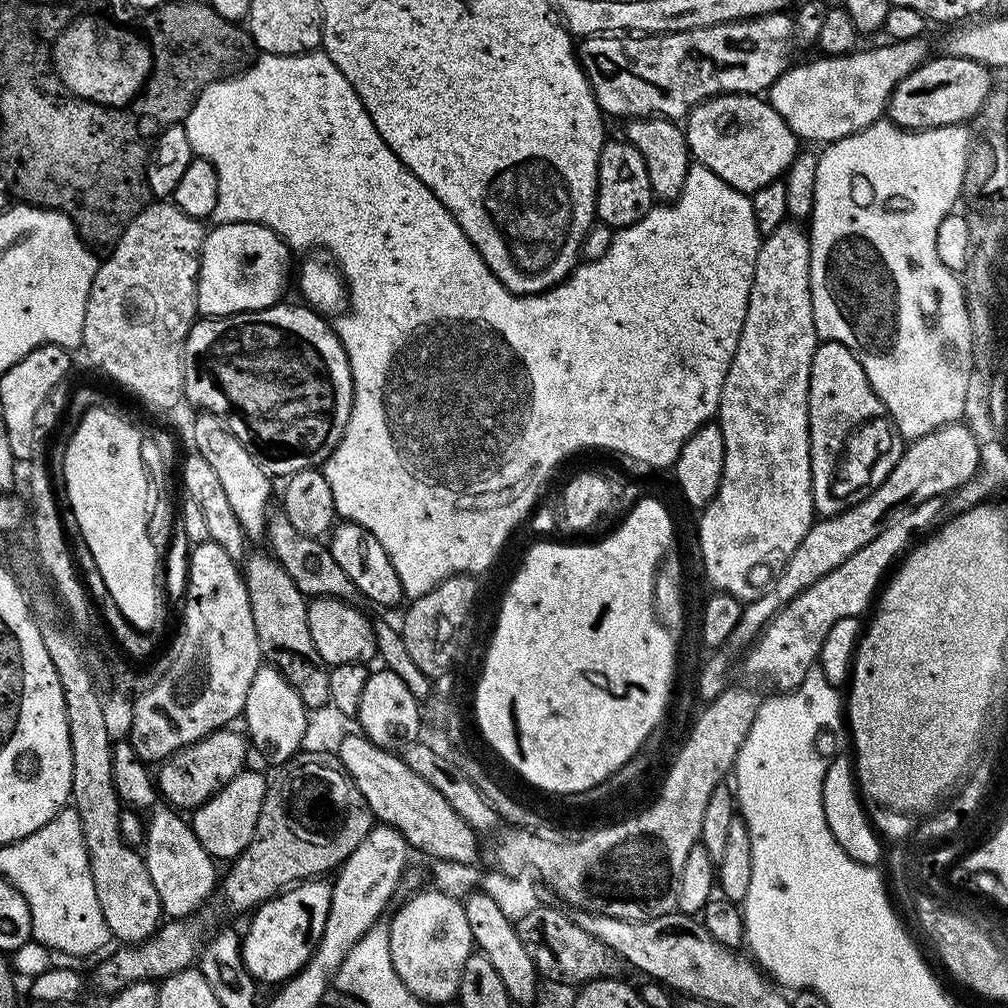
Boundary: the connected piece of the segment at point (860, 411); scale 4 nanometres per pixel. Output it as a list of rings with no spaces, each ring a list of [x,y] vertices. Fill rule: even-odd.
[[[833,340],[817,343],[810,366],[810,390],[808,391],[808,429],[810,430],[810,454],[812,455],[812,502],[821,517],[836,516],[850,506],[862,502],[898,466],[906,447],[905,437],[894,431],[885,419],[884,403],[870,386],[866,370],[849,348]]]

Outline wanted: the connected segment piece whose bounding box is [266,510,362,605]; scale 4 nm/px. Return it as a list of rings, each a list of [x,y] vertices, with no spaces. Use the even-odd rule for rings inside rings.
[[[272,510],[268,514],[268,526],[266,529],[266,541],[268,540],[271,555],[294,578],[294,586],[302,590],[305,598],[319,598],[321,596],[331,596],[338,600],[345,600],[348,604],[359,605],[362,597],[358,586],[350,582],[346,570],[338,566],[338,561],[334,559],[331,547],[323,539],[315,536],[307,536],[298,530],[294,530],[294,522],[286,518],[283,510]]]

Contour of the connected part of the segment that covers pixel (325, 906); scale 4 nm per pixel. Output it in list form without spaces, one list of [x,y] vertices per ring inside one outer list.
[[[317,878],[293,884],[278,896],[273,896],[251,913],[248,933],[242,936],[244,965],[253,980],[261,985],[280,986],[304,968],[314,954],[330,914],[332,885]]]

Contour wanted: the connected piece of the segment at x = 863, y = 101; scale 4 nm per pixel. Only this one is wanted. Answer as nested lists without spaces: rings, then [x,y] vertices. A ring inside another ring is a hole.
[[[926,38],[889,41],[876,48],[858,48],[843,56],[820,56],[810,64],[797,63],[768,91],[768,101],[795,135],[804,141],[829,144],[868,128],[883,117],[898,82],[929,57]]]

